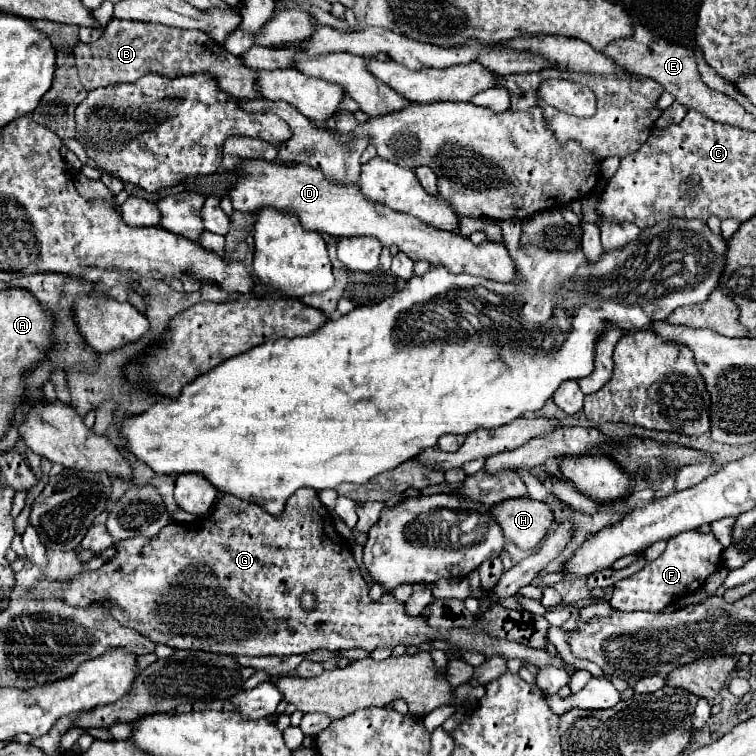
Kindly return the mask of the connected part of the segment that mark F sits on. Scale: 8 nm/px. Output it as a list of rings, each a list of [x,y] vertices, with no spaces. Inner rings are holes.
[[[689,530],[685,534],[677,534],[669,538],[665,552],[657,560],[651,560],[641,572],[623,578],[613,586],[613,596],[609,604],[615,610],[623,610],[623,612],[633,612],[633,610],[661,612],[679,596],[699,590],[707,580],[707,576],[719,568],[721,552],[723,546],[721,542],[717,542],[717,538],[713,538],[711,532],[703,534],[699,530]]]

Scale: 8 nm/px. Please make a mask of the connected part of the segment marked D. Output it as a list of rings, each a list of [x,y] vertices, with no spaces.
[[[247,160],[239,166],[239,178],[237,178],[237,184],[229,192],[229,198],[233,202],[233,208],[239,210],[239,212],[251,212],[253,214],[263,206],[273,206],[277,210],[285,210],[285,208],[293,210],[301,218],[301,224],[305,228],[317,230],[317,232],[323,232],[323,234],[331,234],[331,236],[377,236],[383,246],[397,246],[399,252],[407,254],[415,262],[425,260],[431,266],[445,266],[451,272],[467,272],[467,274],[473,274],[473,276],[499,280],[499,282],[511,282],[513,278],[517,278],[517,270],[513,270],[513,260],[509,258],[509,252],[505,250],[503,244],[497,244],[497,242],[473,244],[469,238],[465,238],[457,232],[437,230],[435,226],[425,224],[411,214],[397,212],[397,210],[391,210],[389,206],[367,200],[357,184],[335,182],[335,180],[327,178],[319,168],[313,168],[313,166],[305,166],[305,164],[291,166],[291,164],[273,164],[273,162],[267,162],[267,160]]]

